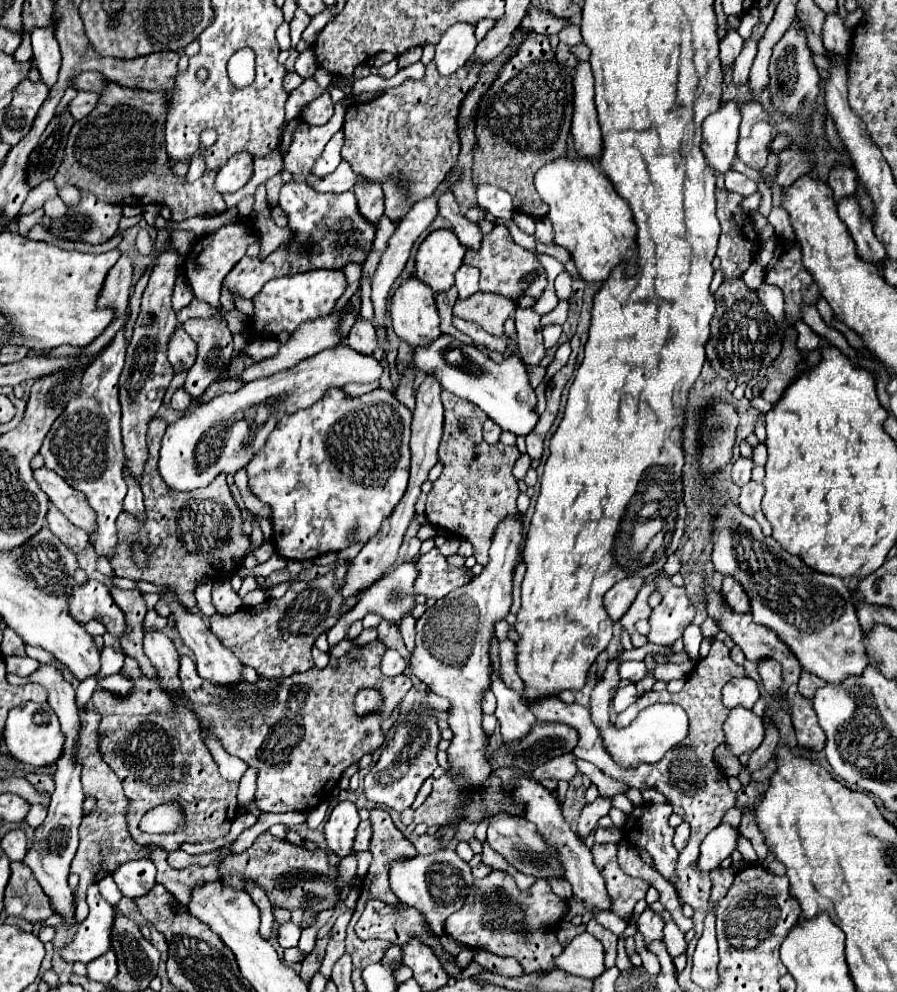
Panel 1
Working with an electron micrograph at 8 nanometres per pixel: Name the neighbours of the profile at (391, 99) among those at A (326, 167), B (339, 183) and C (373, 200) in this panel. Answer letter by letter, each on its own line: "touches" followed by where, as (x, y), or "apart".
A: touches (342, 146)
B: touches (353, 170)
C: touches (382, 191)

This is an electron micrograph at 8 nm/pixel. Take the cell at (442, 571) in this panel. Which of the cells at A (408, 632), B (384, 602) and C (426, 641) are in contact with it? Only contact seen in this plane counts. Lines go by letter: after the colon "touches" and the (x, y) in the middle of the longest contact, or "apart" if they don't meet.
A: apart
B: touches (417, 577)
C: touches (454, 590)

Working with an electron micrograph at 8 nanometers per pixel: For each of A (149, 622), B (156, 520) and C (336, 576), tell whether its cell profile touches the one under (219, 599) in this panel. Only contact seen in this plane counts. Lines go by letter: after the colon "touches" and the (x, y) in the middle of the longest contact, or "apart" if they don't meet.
A: apart
B: touches (220, 577)
C: touches (229, 614)

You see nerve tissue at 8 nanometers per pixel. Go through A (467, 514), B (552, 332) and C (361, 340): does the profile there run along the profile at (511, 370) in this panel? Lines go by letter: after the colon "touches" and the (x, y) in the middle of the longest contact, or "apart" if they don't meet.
A: touches (475, 405)
B: apart
C: apart

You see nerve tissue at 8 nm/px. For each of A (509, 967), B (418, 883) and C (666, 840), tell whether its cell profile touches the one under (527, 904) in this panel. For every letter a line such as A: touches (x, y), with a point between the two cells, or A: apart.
A: touches (502, 956)
B: touches (461, 908)
C: apart

